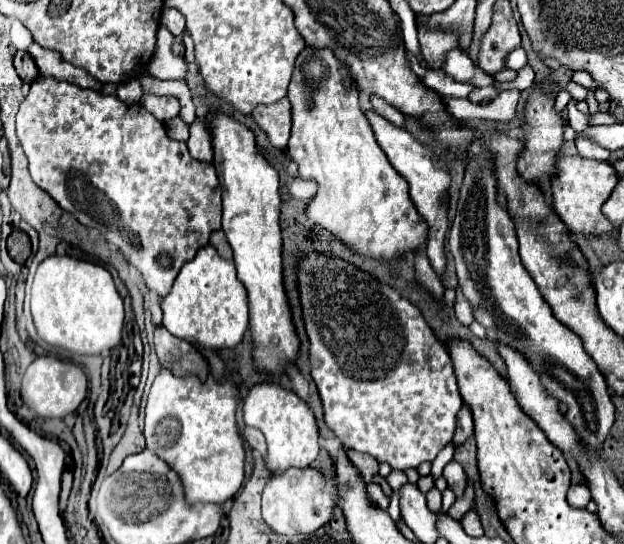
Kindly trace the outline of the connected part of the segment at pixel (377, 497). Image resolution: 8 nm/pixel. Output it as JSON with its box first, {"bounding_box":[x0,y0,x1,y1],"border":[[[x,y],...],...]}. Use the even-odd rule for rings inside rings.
{"bounding_box":[367,483,389,509],"border":[[[369,483],[369,485],[367,485],[367,489],[369,489],[369,497],[371,497],[371,501],[373,501],[375,505],[379,505],[379,507],[387,509],[387,505],[389,505],[389,497],[385,497],[385,495],[383,495],[381,485],[378,485],[377,483]]]}

